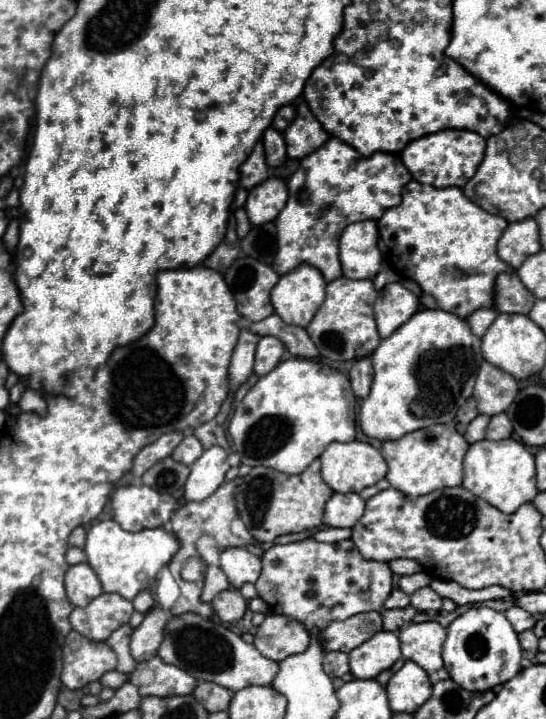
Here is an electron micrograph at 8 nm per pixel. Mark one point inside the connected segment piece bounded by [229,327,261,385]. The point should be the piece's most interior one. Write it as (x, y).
(241, 367)

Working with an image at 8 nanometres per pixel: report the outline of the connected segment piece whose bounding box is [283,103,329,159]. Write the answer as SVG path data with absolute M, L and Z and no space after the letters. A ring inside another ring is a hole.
M301 103L297 105L297 117L285 129L283 137L287 141L287 155L293 159L303 159L305 155L317 151L329 139L329 133L323 131L309 105Z

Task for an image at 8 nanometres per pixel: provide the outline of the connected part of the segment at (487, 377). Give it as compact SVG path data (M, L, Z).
M483 363L477 373L473 399L477 401L477 409L481 415L493 417L497 413L507 411L517 391L519 385L509 373L493 367L491 363Z

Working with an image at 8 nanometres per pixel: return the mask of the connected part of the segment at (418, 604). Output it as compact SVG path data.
M423 587L411 595L411 605L417 611L441 611L441 597L431 587Z

